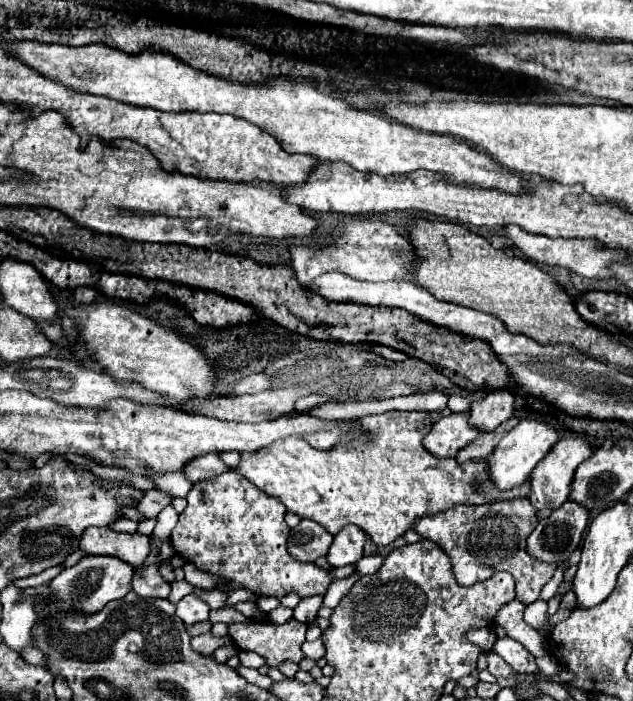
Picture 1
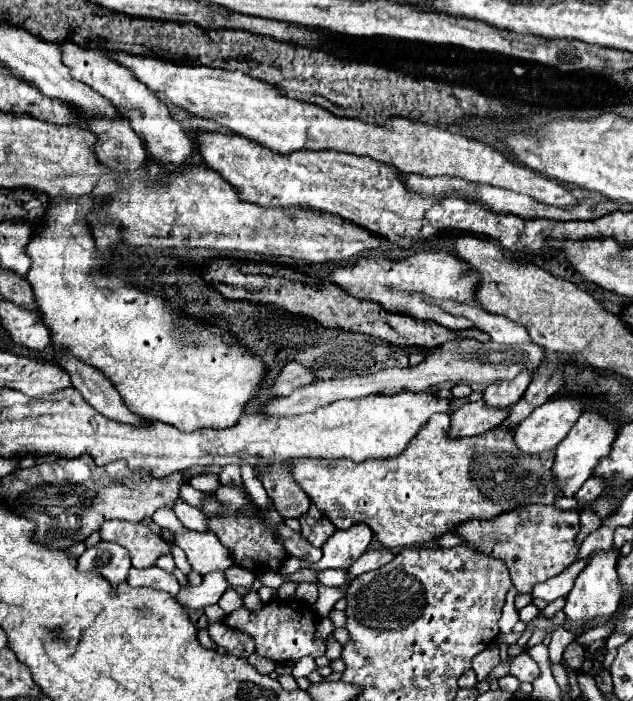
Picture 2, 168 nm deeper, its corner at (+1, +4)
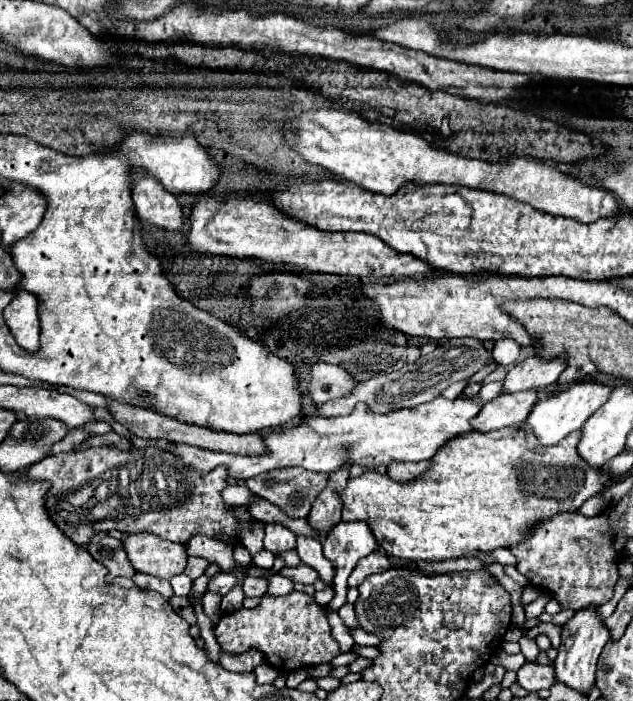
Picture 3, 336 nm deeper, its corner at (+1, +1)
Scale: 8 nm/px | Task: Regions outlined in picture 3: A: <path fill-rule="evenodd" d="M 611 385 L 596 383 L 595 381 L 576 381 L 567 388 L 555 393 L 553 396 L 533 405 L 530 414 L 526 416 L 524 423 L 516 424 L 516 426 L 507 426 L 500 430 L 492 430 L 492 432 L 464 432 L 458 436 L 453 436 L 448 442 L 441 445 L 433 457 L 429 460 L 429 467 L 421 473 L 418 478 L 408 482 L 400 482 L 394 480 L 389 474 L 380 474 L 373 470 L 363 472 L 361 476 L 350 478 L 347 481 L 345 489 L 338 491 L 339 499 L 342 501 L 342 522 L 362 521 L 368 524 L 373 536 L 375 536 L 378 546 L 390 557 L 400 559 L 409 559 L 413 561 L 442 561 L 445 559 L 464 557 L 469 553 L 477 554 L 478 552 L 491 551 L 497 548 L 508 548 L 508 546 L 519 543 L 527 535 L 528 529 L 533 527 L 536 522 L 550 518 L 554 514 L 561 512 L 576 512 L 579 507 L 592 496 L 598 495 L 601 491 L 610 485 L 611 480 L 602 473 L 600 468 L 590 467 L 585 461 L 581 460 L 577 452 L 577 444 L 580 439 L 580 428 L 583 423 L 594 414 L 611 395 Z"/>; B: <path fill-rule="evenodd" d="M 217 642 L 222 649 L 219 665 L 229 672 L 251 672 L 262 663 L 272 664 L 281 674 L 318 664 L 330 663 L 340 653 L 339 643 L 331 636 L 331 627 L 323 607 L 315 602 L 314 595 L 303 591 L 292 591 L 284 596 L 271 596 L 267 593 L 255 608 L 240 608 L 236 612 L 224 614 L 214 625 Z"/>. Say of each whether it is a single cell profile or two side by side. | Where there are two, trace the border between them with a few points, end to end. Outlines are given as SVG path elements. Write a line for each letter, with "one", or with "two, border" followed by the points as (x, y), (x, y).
A: two, border (524, 423), (529, 427), (537, 441), (546, 446), (559, 442), (576, 429), (579, 430)
B: two, border (222, 650), (242, 652), (246, 649), (255, 648), (263, 655), (266, 662)

